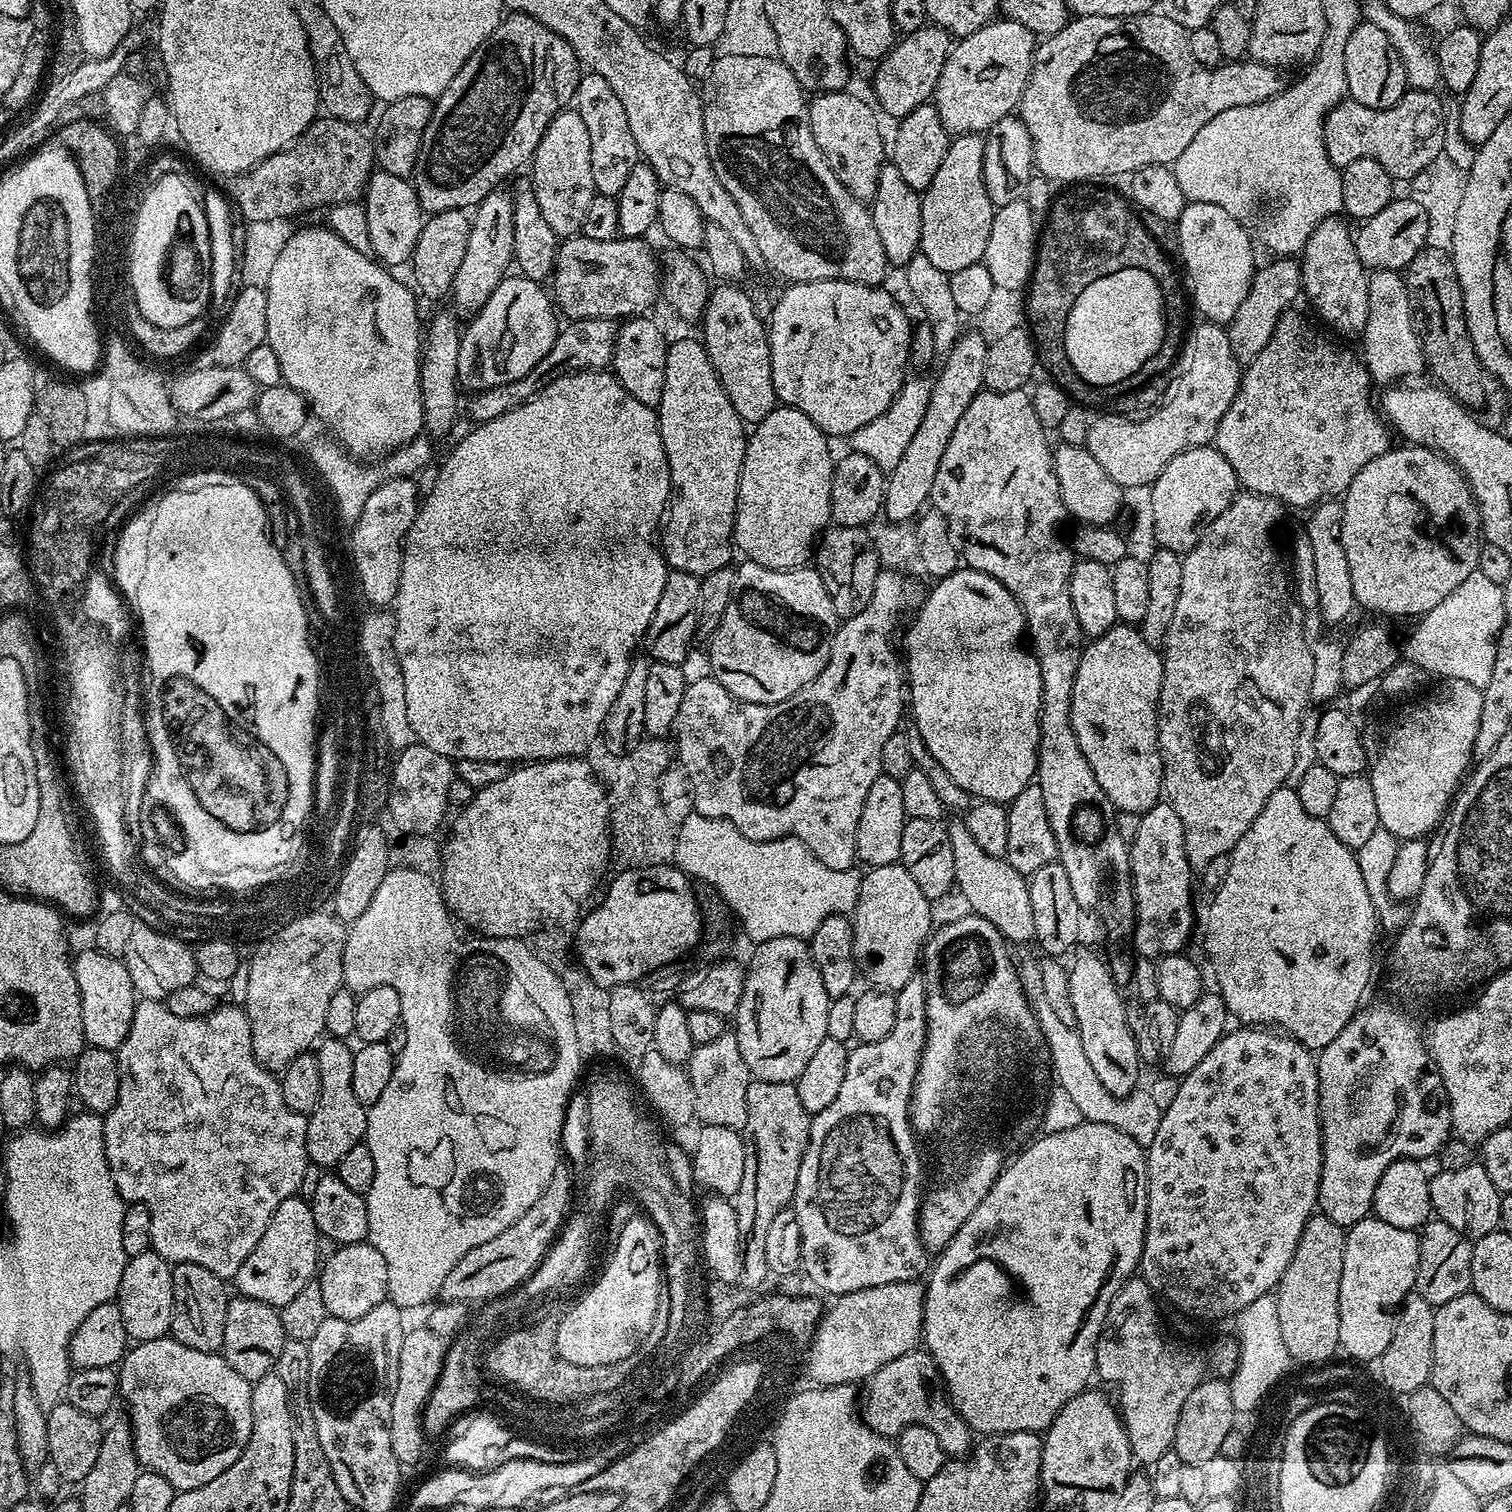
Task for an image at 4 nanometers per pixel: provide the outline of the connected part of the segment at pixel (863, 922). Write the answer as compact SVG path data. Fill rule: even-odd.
M898 862L890 866L868 868L861 875L856 911L851 917L852 941L859 975L863 979L865 976L869 985L895 994L902 986L906 986L906 982L913 980L922 964L924 944L934 928L932 908L933 901L928 900L926 894L922 894L918 882L914 882L914 877Z

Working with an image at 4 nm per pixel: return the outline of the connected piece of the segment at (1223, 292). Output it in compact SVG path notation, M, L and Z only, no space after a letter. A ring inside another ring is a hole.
M1214 202L1185 203L1174 228L1176 240L1180 243L1179 263L1191 303L1196 303L1205 321L1228 325L1234 314L1238 314L1238 306L1242 306L1242 298L1246 298L1258 267L1256 256L1252 253L1253 237L1249 229L1226 214L1222 206L1214 206Z

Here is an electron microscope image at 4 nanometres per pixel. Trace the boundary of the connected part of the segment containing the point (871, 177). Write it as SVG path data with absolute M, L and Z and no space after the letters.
M841 90L813 95L808 106L810 130L838 182L842 182L854 198L870 202L876 197L878 174L886 163L886 136L884 140L880 133L877 109L871 103L868 105L862 97L851 96L850 93Z

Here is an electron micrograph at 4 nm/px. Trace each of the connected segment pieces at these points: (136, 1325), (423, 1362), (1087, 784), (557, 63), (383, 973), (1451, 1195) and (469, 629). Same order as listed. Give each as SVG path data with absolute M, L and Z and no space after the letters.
M151 1250L137 1256L129 1256L122 1271L121 1285L118 1286L114 1302L120 1308L122 1326L126 1330L129 1341L153 1340L169 1335L172 1331L174 1314L172 1265Z
M427 1326L420 1328L409 1327L402 1338L402 1350L398 1354L398 1374L396 1375L396 1385L392 1391L392 1401L390 1402L390 1446L394 1446L394 1458L398 1458L401 1466L416 1464L424 1456L424 1407L442 1374L442 1366L447 1356L449 1345L434 1330Z
M1025 389L1010 390L1009 392L989 392L982 390L966 406L966 414L958 418L958 426L954 426L954 434L950 434L950 442L946 446L946 454L942 454L942 462L938 462L938 475L934 477L934 490L930 497L930 504L935 511L942 514L948 523L948 533L950 542L955 546L961 561L967 567L978 570L982 574L990 574L990 578L998 578L1010 594L1018 602L1018 606L1024 615L1024 626L1027 639L1030 641L1030 651L1036 657L1038 670L1042 670L1042 702L1040 703L1040 745L1038 746L1038 762L1036 763L1035 784L1042 790L1042 799L1046 801L1046 818L1050 818L1050 830L1054 830L1056 839L1056 851L1058 862L1066 870L1066 875L1070 877L1070 886L1074 889L1074 898L1078 898L1078 906L1081 910L1088 908L1092 912L1097 912L1104 919L1104 928L1108 931L1108 936L1112 940L1125 940L1131 937L1136 927L1136 895L1132 889L1132 857L1130 848L1122 838L1119 837L1119 830L1114 822L1114 809L1102 786L1098 786L1098 778L1094 778L1094 770L1090 770L1090 762L1086 762L1086 754L1082 754L1082 746L1078 746L1078 738L1074 734L1072 725L1072 695L1074 694L1074 678L1078 674L1078 662L1080 653L1085 647L1086 640L1083 635L1078 634L1076 627L1076 615L1074 606L1070 602L1070 578L1072 577L1072 565L1074 563L1074 553L1070 547L1066 536L1060 533L1060 527L1066 521L1064 503L1060 497L1060 480L1054 474L1052 465L1053 445L1048 445L1049 433L1038 422L1038 414L1034 414L1032 397Z
M512 12L505 15L498 27L493 30L492 37L477 52L470 54L470 58L462 66L462 70L458 70L458 74L454 74L454 82L450 82L450 86L446 86L446 90L441 96L435 97L432 117L426 126L426 134L422 134L422 146L416 159L414 173L418 202L424 208L425 213L435 214L446 210L454 210L455 208L461 210L475 209L477 204L481 204L491 192L497 191L503 185L500 183L507 176L513 175L512 177L515 177L517 175L515 172L523 164L524 167L531 165L532 156L538 150L538 142L542 142L542 134L546 134L546 126L550 126L553 118L560 112L565 111L575 101L581 75L582 65L580 59L577 58L574 50L561 36L554 34L554 30L542 26L542 22L538 22L532 16L527 16L525 12Z
M396 866L384 875L378 890L374 890L374 898L370 898L370 906L366 906L362 918L351 921L344 937L344 984L352 986L355 980L360 980L361 989L390 986L398 990L398 998L402 1002L400 1018L406 1026L406 1047L403 1048L402 1054L396 1057L394 1074L390 1074L386 1090L379 1096L378 1102L374 1102L368 1108L368 1121L363 1139L363 1143L368 1145L370 1155L374 1157L374 1186L370 1186L366 1194L370 1214L367 1243L374 1245L378 1254L386 1258L388 1300L402 1310L420 1307L423 1309L429 1302L435 1301L440 1295L442 1281L446 1274L450 1274L450 1270L454 1270L456 1261L466 1258L466 1254L470 1254L474 1246L482 1246L482 1242L498 1238L498 1234L502 1234L500 1218L504 1218L506 1227L509 1228L510 1222L518 1218L516 1208L522 1208L524 1200L533 1200L538 1194L542 1194L538 1176L540 1172L550 1170L550 1154L562 1152L560 1135L564 1129L564 1110L568 1106L568 1097L578 1084L575 1076L568 1070L558 1074L554 1084L544 1084L540 1080L534 1084L528 1084L528 1080L505 1082L489 1072L479 1072L473 1064L463 1064L459 1057L454 1055L452 1040L448 1040L448 1032L444 1032L444 1020L448 1020L448 968L452 968L452 960L458 959L456 940L450 938L448 910L444 896L440 893L440 885L433 877L413 868Z
M1474 1162L1463 1170L1437 1171L1435 1175L1429 1179L1428 1185L1432 1211L1439 1220L1454 1226L1454 1230L1473 1242L1499 1229L1502 1193L1494 1186L1494 1182L1490 1182L1490 1174L1486 1174L1483 1164Z
M611 371L572 372L550 382L540 393L530 397L525 404L516 409L490 421L477 423L464 438L453 443L450 449L452 453L445 458L444 465L441 466L440 473L432 484L432 489L421 499L420 509L416 511L414 522L404 540L402 574L394 601L396 617L394 650L402 666L402 678L406 678L406 718L410 722L410 730L414 730L419 743L436 750L438 754L448 756L453 762L462 758L482 758L482 762L535 762L583 757L584 751L601 735L606 714L610 714L610 706L614 706L614 698L618 698L618 693L622 690L622 682L626 682L626 670L630 670L630 662L641 647L644 632L650 626L650 618L654 618L654 609L658 607L658 598L662 598L662 586L666 586L666 578L670 571L667 562L664 561L664 553L654 539L661 527L662 517L665 515L672 495L670 466L666 462L666 450L662 446L660 417L657 409L651 404L638 402L638 398L634 398L634 394L630 394L630 390L626 390L626 386L622 386L622 382L618 382Z

